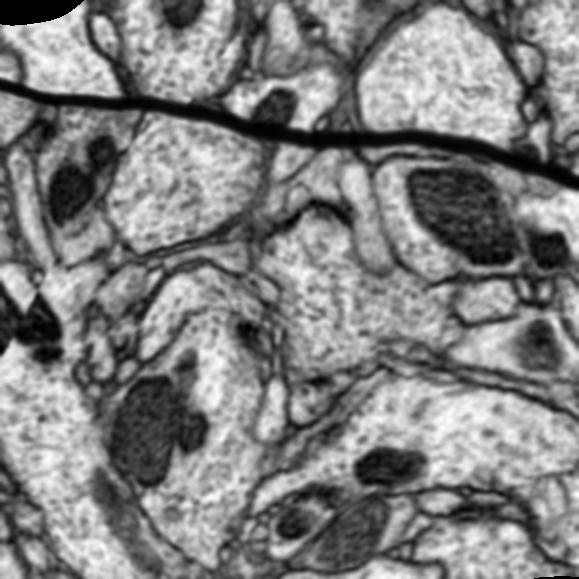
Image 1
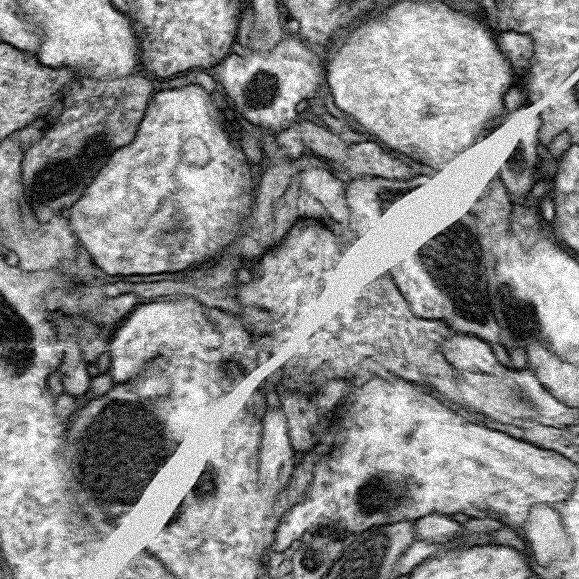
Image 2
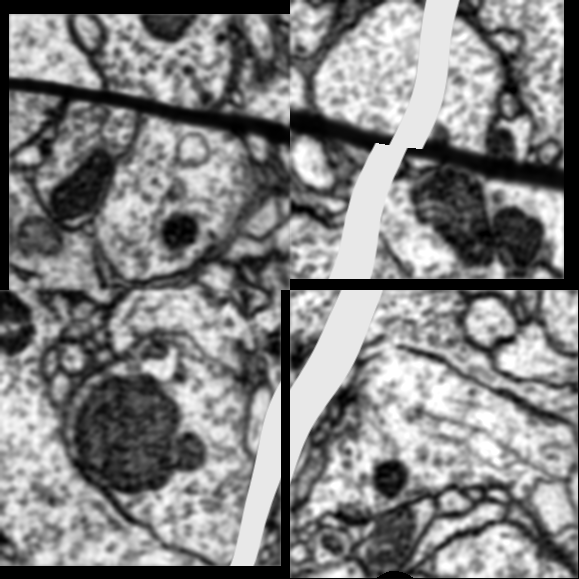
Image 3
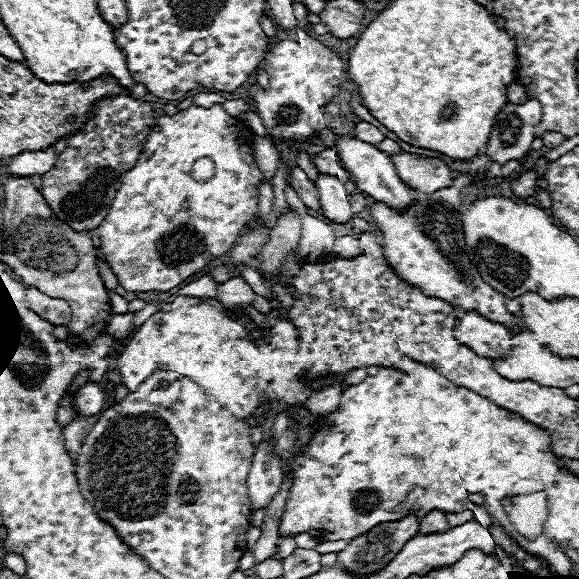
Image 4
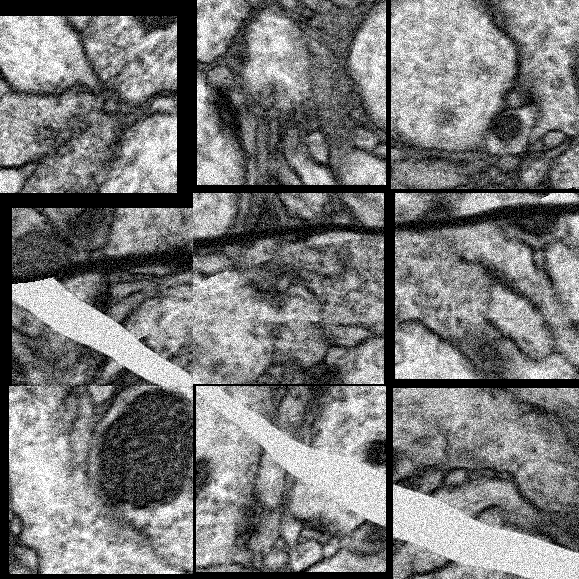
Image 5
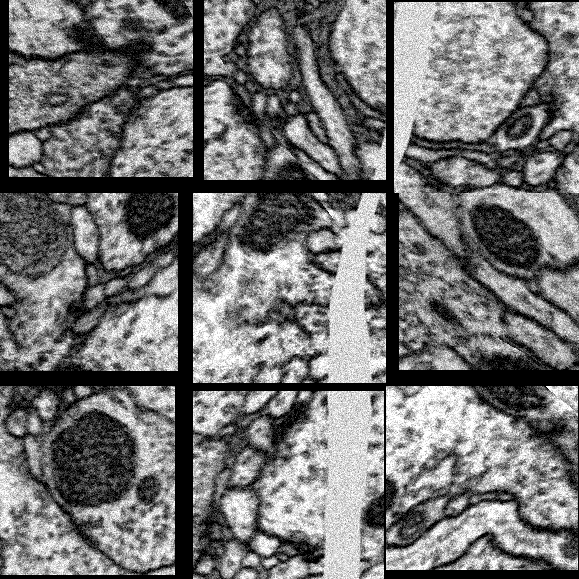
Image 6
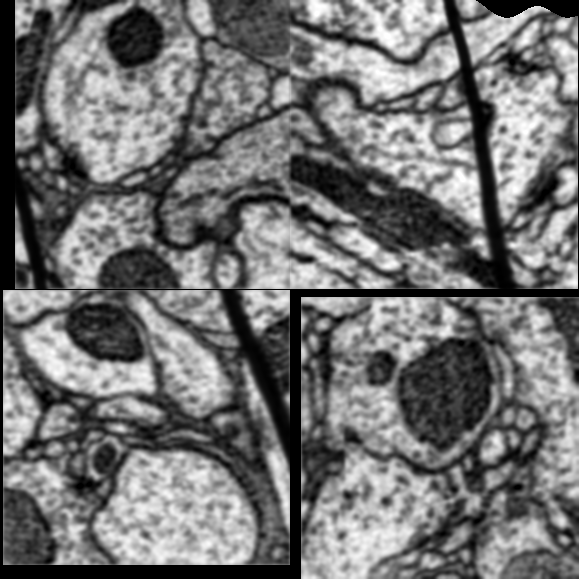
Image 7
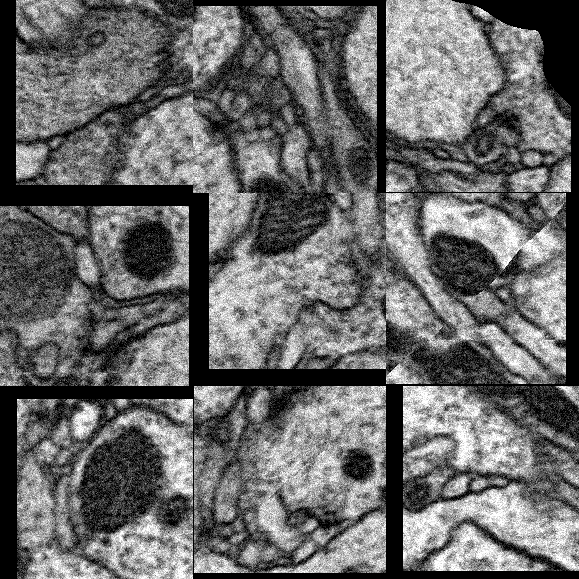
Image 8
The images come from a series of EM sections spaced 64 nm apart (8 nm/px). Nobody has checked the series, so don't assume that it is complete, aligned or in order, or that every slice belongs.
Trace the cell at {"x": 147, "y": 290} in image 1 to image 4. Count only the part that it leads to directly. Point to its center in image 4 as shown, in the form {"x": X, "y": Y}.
{"x": 120, "y": 326}

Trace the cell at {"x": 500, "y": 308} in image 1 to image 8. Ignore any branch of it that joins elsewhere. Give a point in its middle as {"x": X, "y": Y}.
{"x": 522, "y": 363}

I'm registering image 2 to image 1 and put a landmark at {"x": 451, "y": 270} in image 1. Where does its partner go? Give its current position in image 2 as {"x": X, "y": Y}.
{"x": 437, "y": 312}

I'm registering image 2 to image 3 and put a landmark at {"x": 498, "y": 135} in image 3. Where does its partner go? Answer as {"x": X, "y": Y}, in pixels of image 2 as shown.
{"x": 496, "y": 118}

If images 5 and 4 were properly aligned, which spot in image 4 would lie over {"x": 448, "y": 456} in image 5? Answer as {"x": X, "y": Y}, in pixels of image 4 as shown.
{"x": 427, "y": 495}

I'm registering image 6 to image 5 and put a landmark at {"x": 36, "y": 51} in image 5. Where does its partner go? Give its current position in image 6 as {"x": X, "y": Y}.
{"x": 36, "y": 24}

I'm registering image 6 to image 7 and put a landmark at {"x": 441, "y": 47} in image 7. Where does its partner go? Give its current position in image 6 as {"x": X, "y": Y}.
{"x": 438, "y": 554}

